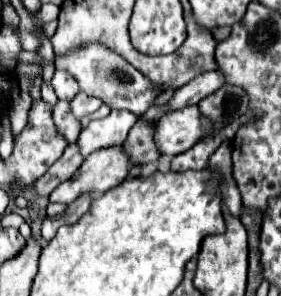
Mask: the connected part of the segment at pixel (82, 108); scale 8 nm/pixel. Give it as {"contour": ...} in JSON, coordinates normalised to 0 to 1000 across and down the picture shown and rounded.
{"contour":[[[278,311],[270,331],[249,345],[249,358],[256,358],[256,378],[270,385],[270,399],[285,405],[292,392],[342,378],[363,358],[363,338],[356,331],[335,331],[335,324],[313,324],[299,311]]]}

